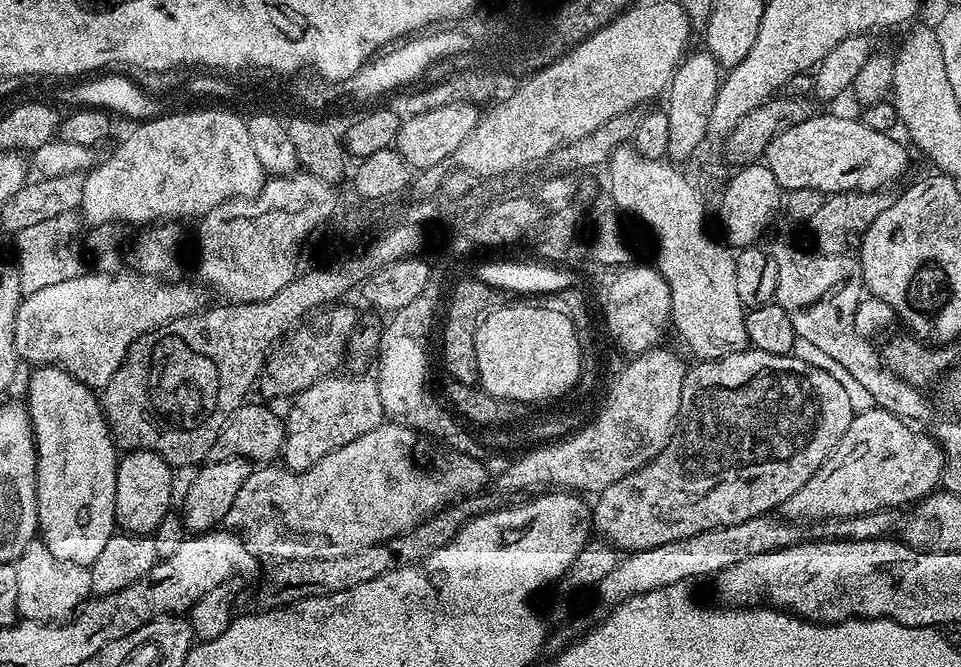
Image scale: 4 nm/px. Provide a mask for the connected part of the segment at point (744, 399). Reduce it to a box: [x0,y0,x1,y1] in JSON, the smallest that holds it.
[595,348,854,553]

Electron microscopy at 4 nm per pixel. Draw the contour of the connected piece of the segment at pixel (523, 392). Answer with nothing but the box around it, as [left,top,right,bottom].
[476,304,578,401]

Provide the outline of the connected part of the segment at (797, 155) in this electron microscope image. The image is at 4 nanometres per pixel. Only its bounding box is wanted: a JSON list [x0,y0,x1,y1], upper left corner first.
[766,114,908,194]

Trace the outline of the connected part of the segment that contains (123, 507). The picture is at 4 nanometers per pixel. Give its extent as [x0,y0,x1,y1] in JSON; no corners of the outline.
[114,450,173,536]

